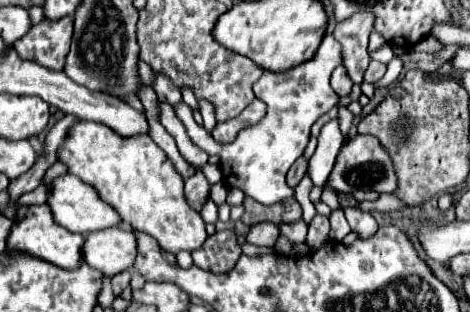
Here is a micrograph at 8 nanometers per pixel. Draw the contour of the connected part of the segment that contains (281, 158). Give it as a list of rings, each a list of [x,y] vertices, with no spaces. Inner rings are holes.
[[[325,35],[317,53],[309,61],[279,73],[263,71],[261,79],[253,87],[253,93],[267,105],[267,115],[257,125],[241,129],[239,135],[225,145],[217,143],[204,127],[195,123],[191,107],[187,103],[179,103],[179,107],[173,107],[173,111],[177,119],[185,123],[189,139],[199,149],[207,151],[207,155],[219,157],[219,169],[223,173],[223,181],[227,183],[227,187],[237,187],[247,197],[263,205],[279,203],[287,197],[293,197],[295,193],[287,185],[285,175],[289,167],[303,155],[309,143],[311,125],[339,101],[339,97],[329,85],[329,77],[341,61],[343,57],[339,43],[335,41],[333,35]]]

